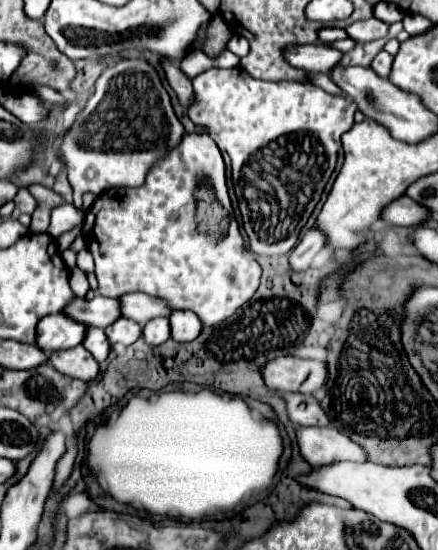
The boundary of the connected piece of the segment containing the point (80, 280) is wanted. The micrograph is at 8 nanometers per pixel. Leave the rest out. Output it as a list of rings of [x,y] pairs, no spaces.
[[[80,268],[70,270],[70,288],[74,290],[76,296],[84,298],[88,294],[88,280],[86,280],[86,274]]]

